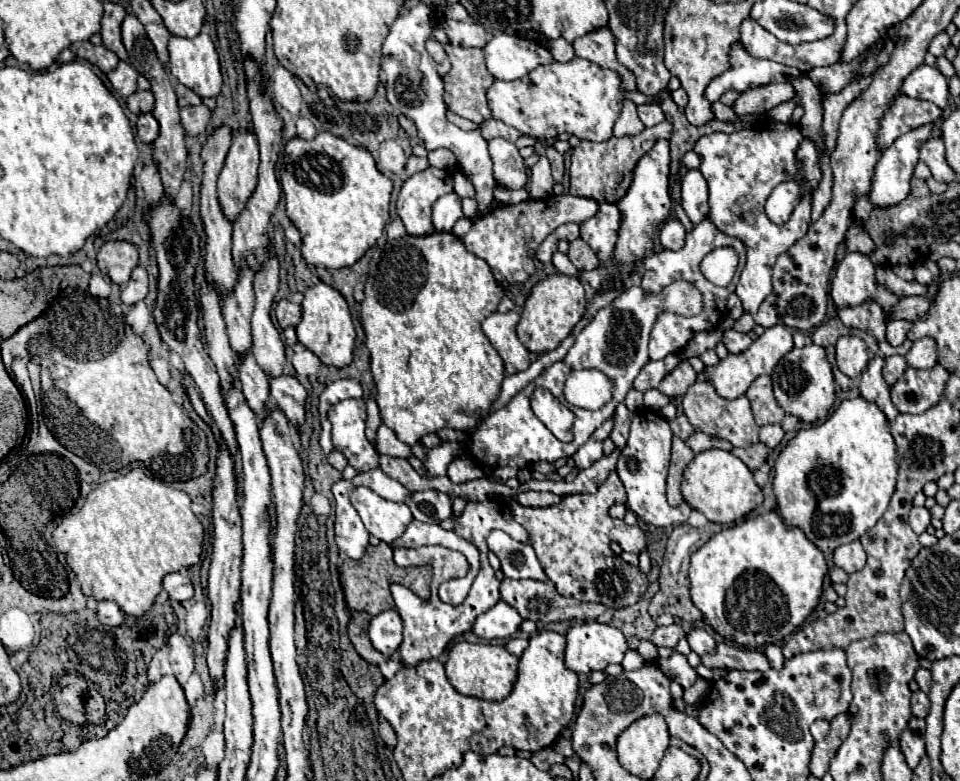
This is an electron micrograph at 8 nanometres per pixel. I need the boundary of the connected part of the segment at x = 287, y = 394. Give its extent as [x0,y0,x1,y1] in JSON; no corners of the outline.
[269,376,307,430]

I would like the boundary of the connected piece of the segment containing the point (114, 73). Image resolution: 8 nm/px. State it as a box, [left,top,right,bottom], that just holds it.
[107,62,137,98]

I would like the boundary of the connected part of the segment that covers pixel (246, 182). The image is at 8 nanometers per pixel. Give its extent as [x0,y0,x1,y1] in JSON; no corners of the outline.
[217,132,257,222]

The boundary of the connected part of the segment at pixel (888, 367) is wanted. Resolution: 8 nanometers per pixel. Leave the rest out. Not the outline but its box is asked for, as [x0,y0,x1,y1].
[883,356,907,386]

